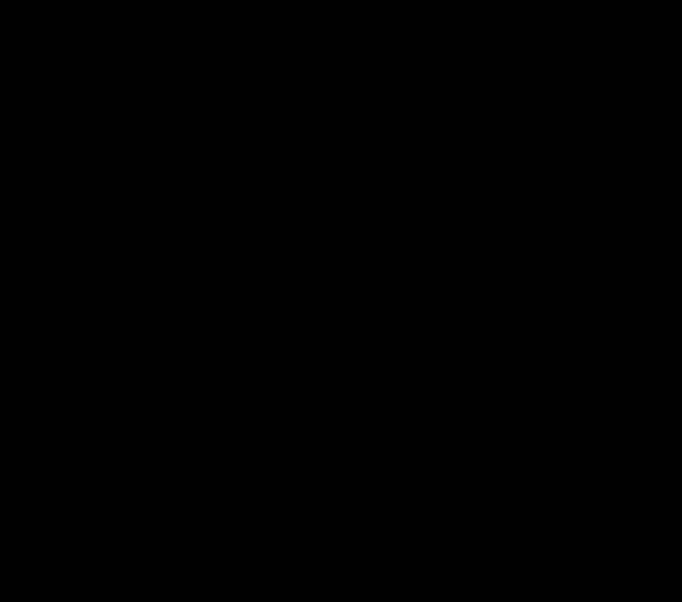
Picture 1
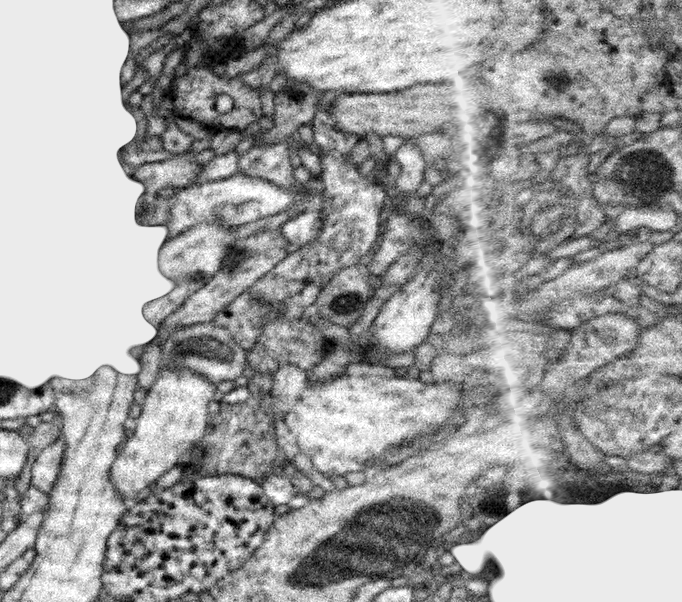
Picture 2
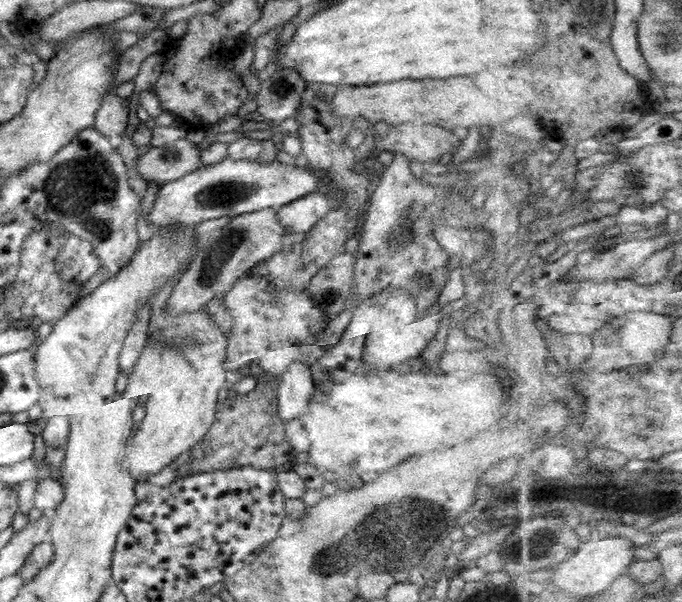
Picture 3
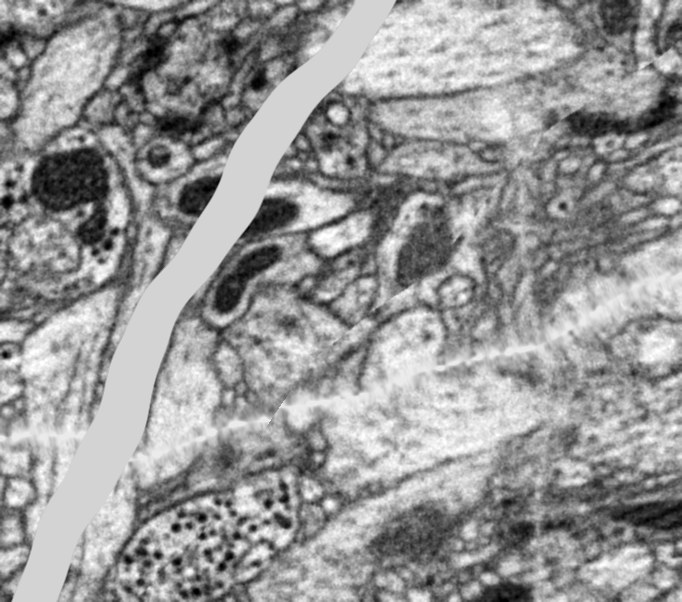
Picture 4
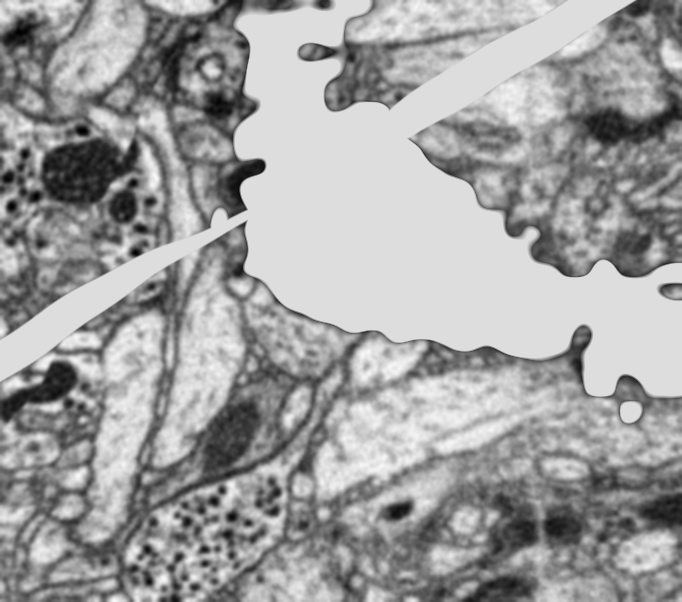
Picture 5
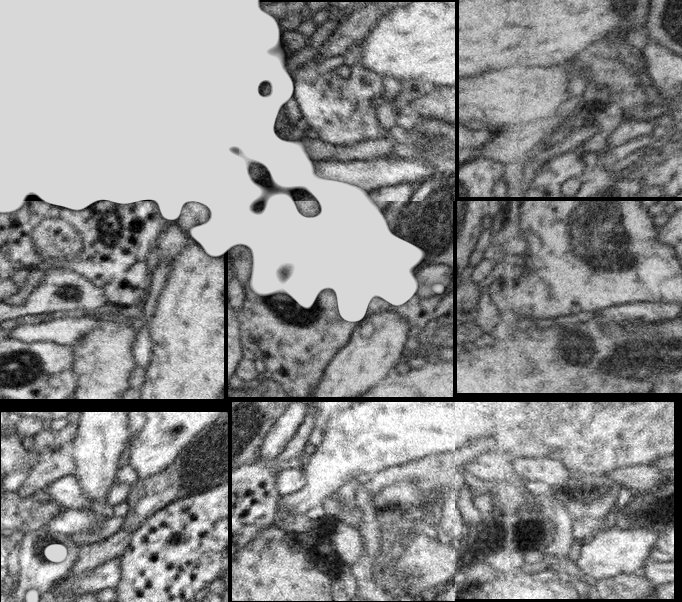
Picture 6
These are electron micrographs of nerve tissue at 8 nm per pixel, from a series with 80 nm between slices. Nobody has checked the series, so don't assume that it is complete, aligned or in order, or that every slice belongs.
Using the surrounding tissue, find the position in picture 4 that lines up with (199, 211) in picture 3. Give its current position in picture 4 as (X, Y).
(184, 215)

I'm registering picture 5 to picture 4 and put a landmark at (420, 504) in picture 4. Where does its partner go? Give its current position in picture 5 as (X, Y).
(409, 502)

